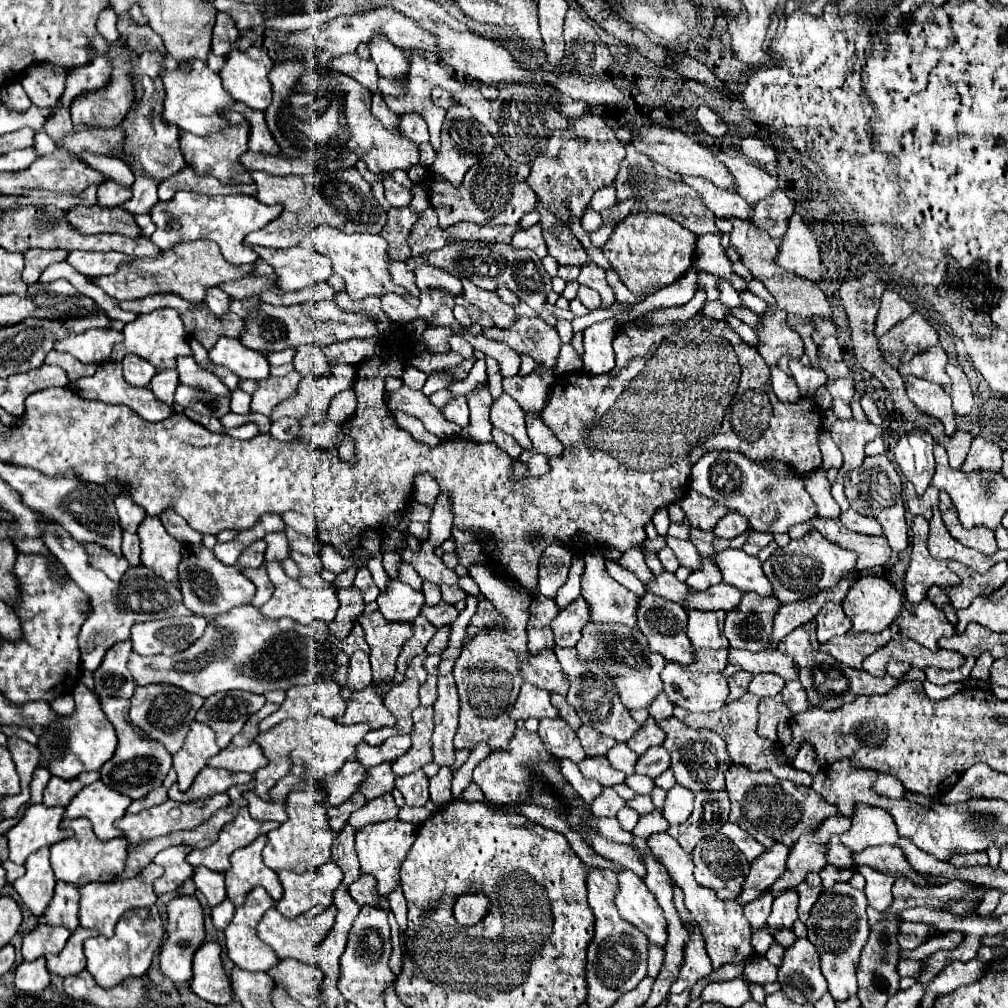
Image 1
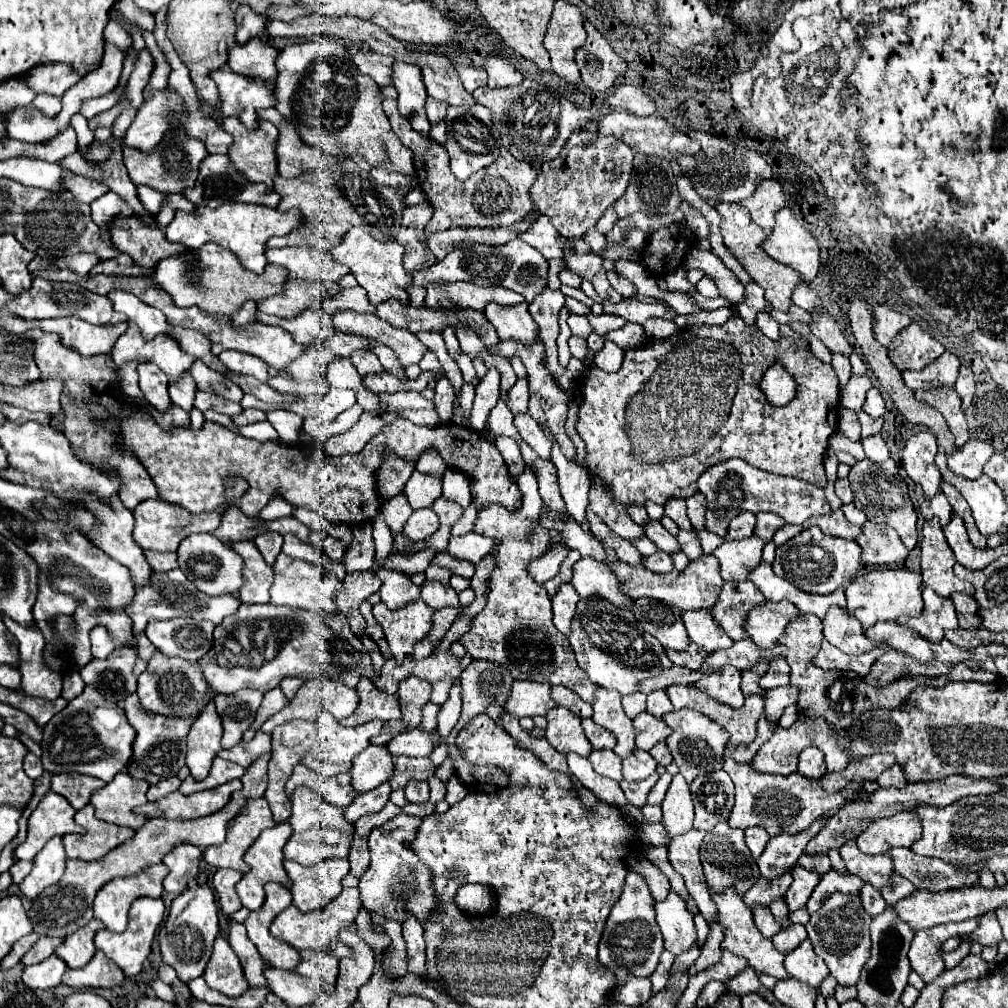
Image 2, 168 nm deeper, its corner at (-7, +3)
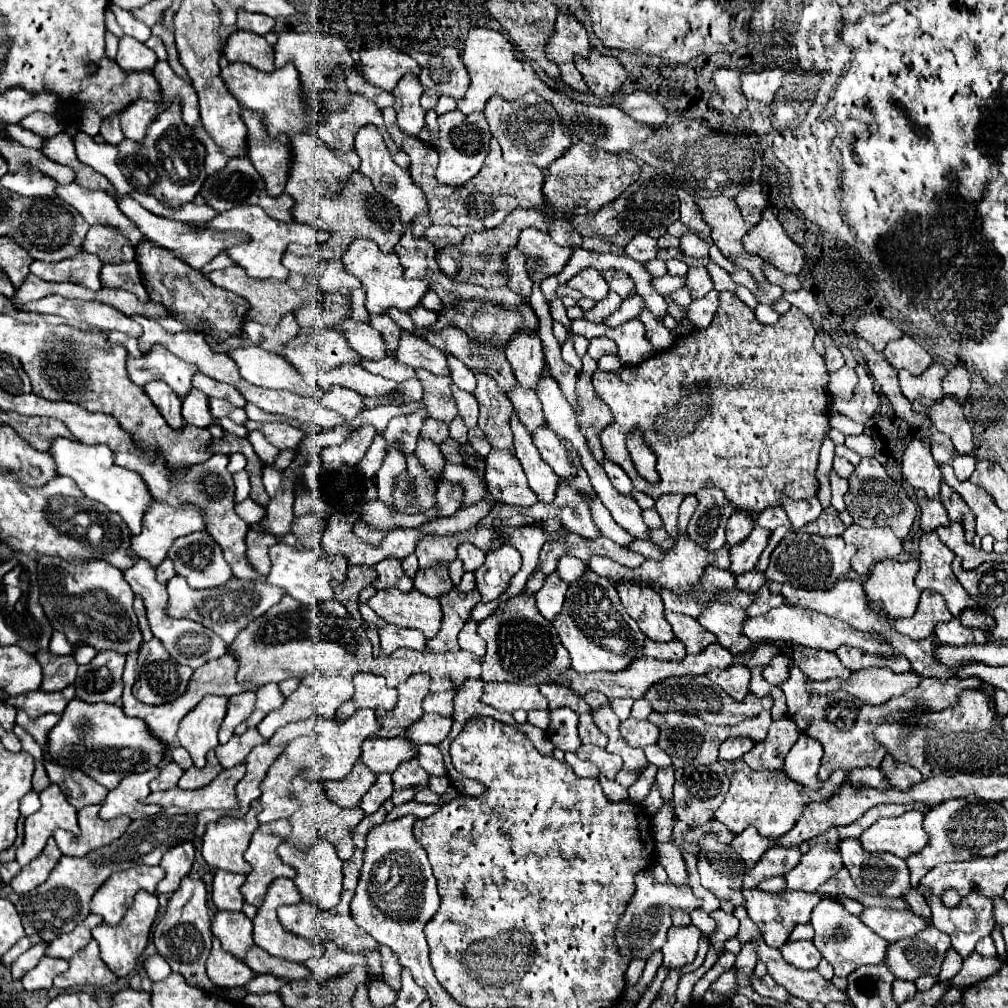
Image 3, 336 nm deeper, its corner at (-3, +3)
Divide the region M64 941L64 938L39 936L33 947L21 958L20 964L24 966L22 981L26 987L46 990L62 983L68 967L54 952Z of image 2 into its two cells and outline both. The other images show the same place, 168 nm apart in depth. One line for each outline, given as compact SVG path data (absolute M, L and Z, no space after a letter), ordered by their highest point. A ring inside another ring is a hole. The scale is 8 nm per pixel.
M39 936L37 942L29 949L28 953L21 958L23 966L36 965L54 954L57 947L65 941L64 938Z
M53 954L36 965L24 966L22 981L29 989L52 989L62 983L67 968L66 963L57 954Z

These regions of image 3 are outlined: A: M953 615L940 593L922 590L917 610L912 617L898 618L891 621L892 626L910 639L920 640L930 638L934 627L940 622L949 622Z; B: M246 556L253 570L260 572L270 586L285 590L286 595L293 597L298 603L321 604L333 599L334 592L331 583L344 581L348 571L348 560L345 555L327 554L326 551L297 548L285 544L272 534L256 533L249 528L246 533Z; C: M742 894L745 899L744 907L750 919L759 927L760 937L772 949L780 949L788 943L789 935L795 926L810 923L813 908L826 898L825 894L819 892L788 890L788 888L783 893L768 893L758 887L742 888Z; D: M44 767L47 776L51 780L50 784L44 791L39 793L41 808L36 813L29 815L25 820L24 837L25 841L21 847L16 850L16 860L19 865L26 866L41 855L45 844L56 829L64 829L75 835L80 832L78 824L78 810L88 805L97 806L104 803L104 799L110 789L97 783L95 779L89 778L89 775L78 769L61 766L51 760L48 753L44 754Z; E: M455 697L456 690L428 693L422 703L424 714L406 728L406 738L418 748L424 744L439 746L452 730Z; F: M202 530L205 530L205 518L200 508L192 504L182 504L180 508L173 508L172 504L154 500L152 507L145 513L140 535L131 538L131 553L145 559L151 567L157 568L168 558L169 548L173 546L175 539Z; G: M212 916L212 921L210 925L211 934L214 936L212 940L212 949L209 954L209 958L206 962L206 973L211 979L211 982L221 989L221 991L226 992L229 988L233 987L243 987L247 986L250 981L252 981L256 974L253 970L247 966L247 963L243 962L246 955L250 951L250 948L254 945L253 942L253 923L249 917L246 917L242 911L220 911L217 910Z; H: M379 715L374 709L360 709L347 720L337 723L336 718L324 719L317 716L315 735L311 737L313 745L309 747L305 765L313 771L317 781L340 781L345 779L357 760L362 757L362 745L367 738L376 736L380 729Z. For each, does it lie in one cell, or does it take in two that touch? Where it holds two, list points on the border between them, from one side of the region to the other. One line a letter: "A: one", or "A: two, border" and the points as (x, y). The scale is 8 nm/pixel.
A: one
B: two, border (279, 539), (267, 550), (271, 566), (265, 578)
C: one
D: two, border (51, 783), (54, 782), (60, 788), (65, 798), (77, 810)
E: two, border (424, 713), (431, 712), (451, 716)
F: one
G: two, border (214, 935), (226, 951), (234, 954), (242, 961)
H: one

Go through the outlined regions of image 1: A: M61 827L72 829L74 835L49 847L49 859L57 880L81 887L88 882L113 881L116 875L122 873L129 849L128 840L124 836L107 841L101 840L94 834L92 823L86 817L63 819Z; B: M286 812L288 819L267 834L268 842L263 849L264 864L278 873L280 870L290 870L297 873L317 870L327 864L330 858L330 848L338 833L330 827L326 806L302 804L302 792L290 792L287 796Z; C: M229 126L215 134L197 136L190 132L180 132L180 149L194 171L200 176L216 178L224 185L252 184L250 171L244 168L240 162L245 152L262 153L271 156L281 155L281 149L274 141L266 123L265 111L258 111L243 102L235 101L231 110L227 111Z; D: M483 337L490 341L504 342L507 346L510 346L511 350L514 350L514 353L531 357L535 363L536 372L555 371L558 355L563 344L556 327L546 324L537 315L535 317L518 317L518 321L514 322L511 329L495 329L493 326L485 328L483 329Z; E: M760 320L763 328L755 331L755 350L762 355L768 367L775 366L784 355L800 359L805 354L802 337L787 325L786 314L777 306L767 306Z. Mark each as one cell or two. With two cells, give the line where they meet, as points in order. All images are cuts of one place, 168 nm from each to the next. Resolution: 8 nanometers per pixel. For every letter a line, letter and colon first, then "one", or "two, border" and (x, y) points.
A: one
B: one
C: two, border (231, 110), (241, 113), (250, 125), (247, 143), (249, 150)
D: one
E: one

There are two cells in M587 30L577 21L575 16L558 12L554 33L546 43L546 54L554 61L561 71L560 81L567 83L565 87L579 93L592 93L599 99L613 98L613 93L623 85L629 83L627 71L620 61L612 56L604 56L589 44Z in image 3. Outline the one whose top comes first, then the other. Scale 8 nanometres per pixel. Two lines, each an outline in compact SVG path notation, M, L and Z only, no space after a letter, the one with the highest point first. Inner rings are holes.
M558 12L554 33L546 43L546 54L561 71L560 81L567 83L565 87L579 93L590 92L587 82L577 70L575 58L589 57L592 46L589 44L587 30L577 21L575 16Z
M591 48L589 57L577 57L574 60L577 70L580 71L583 80L587 82L590 93L596 95L599 99L613 98L613 93L623 85L629 83L627 71L621 66L620 61L612 56L604 56L596 49Z

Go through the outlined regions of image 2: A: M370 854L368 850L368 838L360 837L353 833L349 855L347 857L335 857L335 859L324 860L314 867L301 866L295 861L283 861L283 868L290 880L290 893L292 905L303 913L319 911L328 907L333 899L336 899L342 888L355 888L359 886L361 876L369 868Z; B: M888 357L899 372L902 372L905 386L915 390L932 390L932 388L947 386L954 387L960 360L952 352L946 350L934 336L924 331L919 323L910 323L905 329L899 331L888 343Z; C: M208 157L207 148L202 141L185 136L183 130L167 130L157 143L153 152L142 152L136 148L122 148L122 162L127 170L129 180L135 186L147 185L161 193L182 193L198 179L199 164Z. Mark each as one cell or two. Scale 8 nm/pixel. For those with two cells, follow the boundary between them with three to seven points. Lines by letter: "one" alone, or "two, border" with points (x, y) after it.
A: two, border (349, 855), (347, 858), (349, 869), (341, 880), (342, 887)
B: two, border (945, 349), (938, 357), (924, 367), (901, 371)
C: one

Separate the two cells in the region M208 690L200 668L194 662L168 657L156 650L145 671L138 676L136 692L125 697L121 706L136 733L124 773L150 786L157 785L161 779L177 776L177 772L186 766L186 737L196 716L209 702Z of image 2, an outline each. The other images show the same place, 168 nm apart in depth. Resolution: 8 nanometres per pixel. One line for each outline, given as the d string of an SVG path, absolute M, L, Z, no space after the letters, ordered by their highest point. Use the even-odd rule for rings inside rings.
M156 650L145 671L138 676L136 693L145 712L165 717L196 718L209 702L208 690L200 668L194 662L168 657Z
M136 692L125 697L121 708L136 733L132 744L132 755L124 767L124 773L133 779L145 781L150 786L157 785L161 779L177 776L177 772L186 766L186 737L195 718L165 717L145 712Z

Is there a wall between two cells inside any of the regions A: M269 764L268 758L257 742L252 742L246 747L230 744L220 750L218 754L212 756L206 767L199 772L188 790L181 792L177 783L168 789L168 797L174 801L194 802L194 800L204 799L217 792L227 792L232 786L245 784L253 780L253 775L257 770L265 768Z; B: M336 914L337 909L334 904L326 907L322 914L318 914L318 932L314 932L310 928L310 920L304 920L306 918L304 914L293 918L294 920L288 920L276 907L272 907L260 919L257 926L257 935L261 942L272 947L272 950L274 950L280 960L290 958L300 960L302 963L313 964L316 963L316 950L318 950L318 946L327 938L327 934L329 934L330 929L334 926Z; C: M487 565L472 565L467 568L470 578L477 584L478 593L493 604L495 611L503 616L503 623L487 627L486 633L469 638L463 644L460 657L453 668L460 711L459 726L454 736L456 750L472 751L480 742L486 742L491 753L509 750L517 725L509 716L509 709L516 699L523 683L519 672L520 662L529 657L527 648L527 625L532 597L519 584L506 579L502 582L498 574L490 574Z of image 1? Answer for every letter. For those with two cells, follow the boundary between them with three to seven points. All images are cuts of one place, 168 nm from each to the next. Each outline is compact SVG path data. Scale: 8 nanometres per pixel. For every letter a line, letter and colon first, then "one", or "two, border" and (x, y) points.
A: two, border (207, 765), (230, 770), (253, 774)
B: one
C: one

